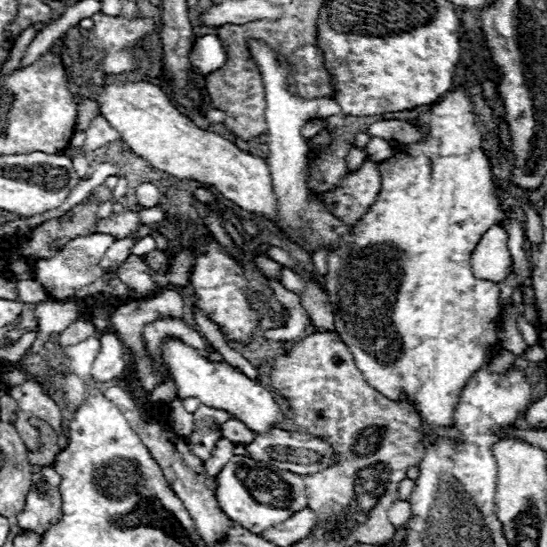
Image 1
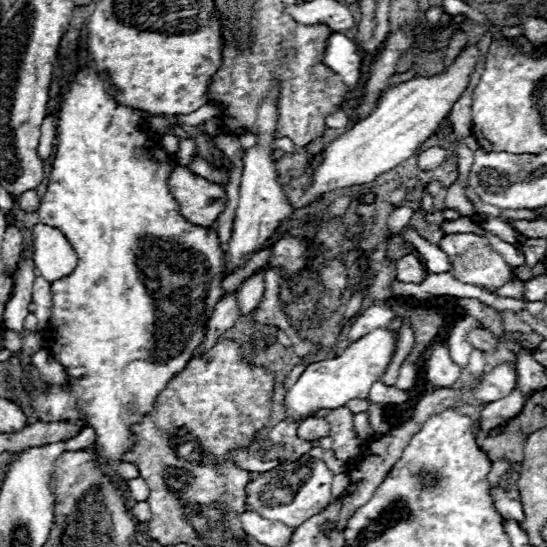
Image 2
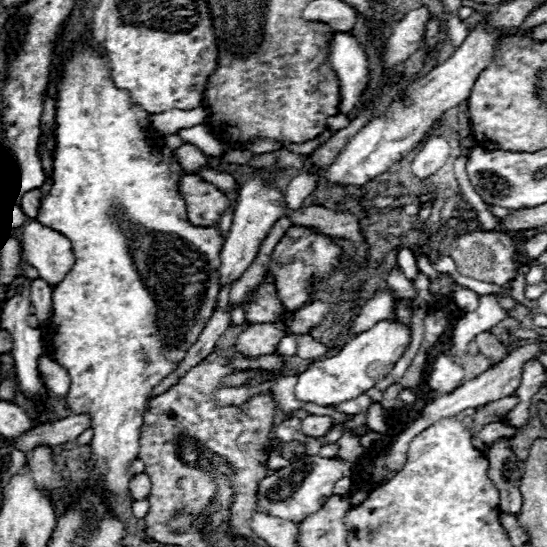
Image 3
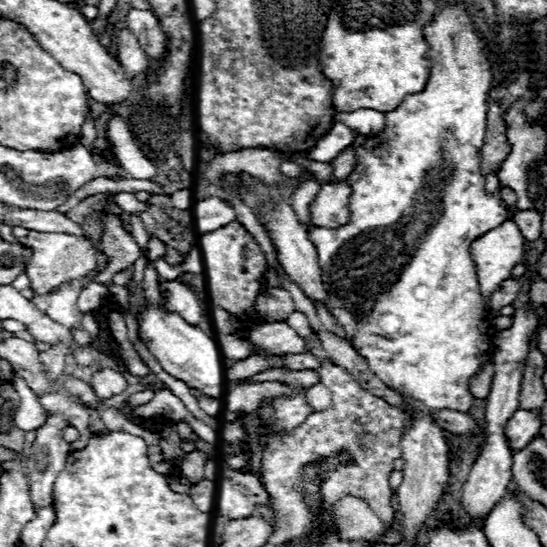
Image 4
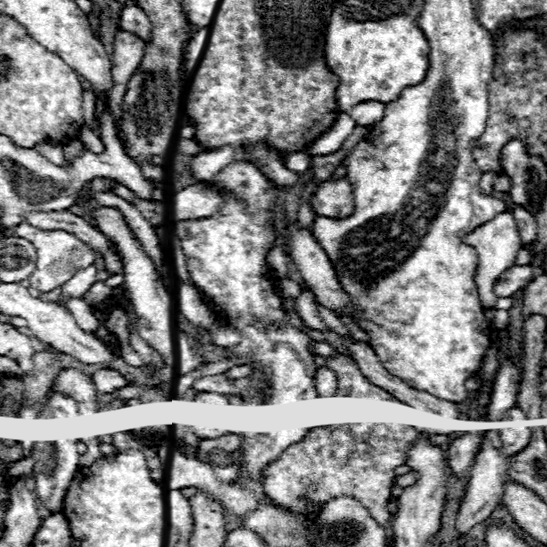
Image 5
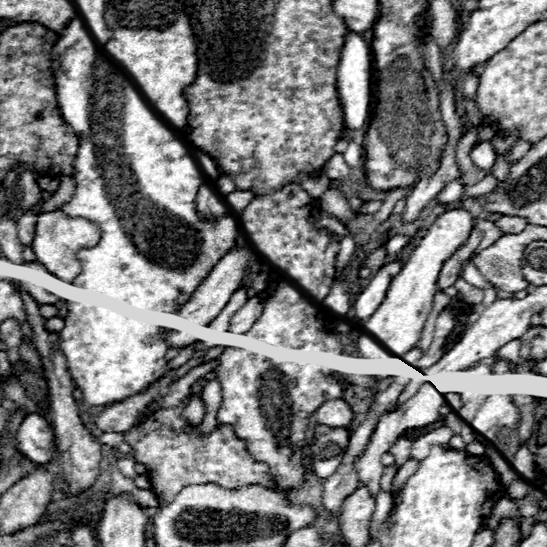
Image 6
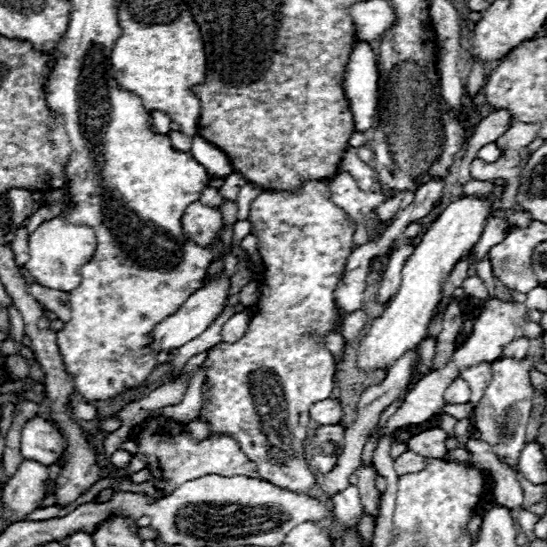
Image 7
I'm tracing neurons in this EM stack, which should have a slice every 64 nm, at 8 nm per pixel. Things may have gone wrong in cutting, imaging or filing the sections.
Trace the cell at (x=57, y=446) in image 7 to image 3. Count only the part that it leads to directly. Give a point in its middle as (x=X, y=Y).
(x=7, y=418)

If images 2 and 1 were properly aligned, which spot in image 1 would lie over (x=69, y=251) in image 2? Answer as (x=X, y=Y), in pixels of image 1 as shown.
(x=477, y=251)

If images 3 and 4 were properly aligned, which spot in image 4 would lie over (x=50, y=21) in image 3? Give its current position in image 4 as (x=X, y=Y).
(x=489, y=21)

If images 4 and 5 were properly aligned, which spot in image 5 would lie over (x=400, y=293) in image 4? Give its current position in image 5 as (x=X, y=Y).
(x=402, y=283)

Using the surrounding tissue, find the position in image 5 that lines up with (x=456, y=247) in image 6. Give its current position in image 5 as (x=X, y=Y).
(x=102, y=239)

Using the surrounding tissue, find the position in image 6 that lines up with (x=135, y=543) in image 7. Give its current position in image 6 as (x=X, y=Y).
(x=137, y=546)

